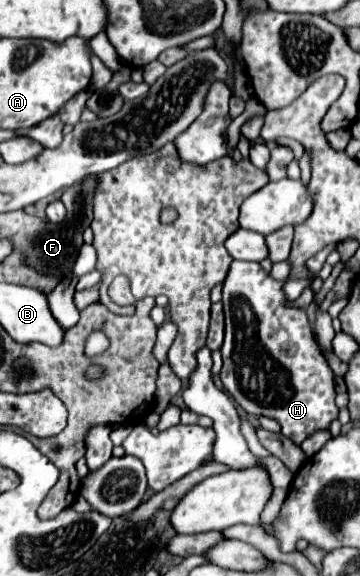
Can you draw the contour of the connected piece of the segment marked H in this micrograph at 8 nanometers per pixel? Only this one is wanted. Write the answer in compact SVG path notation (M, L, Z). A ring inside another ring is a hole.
M234 261L230 265L228 277L222 285L222 303L226 315L226 337L222 345L222 383L226 391L236 399L236 403L248 415L266 415L282 425L282 433L296 443L302 443L310 433L318 429L328 429L330 421L338 417L338 407L334 403L334 375L320 355L316 337L308 325L306 311L284 307L284 293L280 281L272 279L260 263Z

